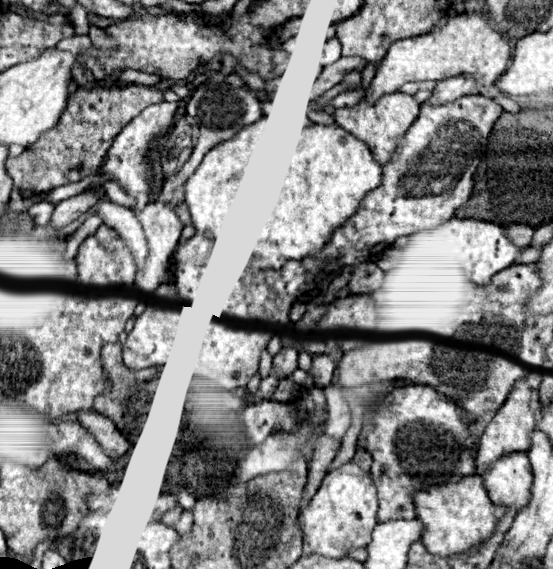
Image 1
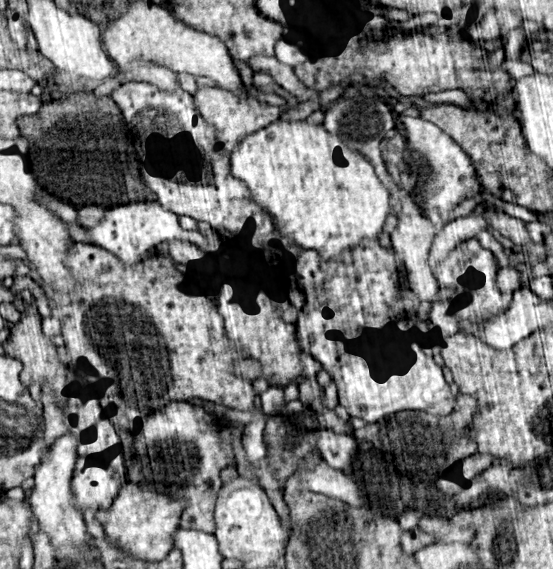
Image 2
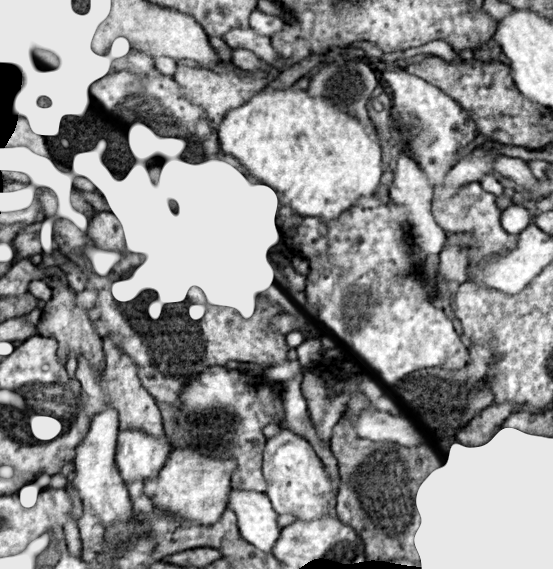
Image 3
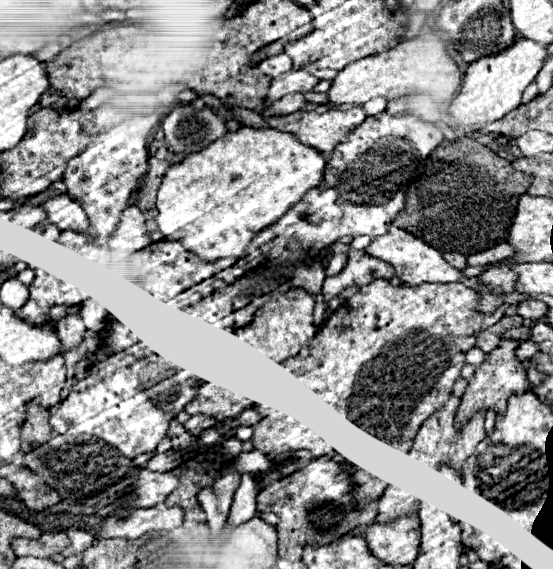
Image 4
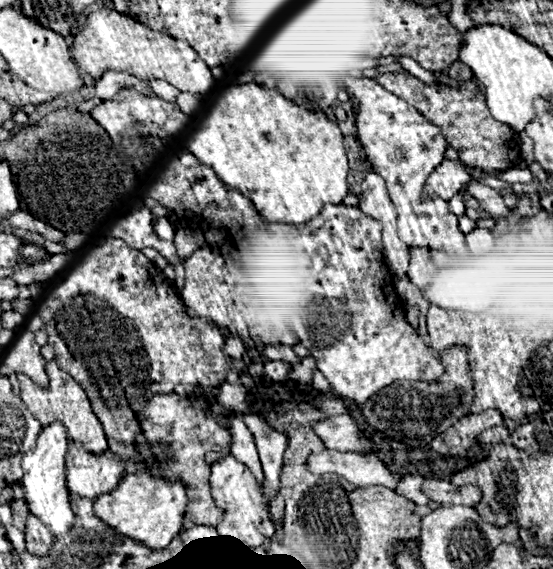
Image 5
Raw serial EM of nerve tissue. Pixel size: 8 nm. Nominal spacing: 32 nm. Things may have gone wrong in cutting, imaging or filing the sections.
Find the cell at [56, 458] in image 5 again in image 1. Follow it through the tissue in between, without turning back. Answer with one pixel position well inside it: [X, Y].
[529, 536]

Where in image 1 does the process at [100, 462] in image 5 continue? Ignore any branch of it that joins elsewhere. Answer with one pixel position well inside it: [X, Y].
[508, 483]

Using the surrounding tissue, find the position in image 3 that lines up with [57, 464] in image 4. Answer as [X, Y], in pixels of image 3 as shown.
[460, 399]

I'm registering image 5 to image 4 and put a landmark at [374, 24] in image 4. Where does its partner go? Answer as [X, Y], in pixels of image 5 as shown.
[164, 4]

